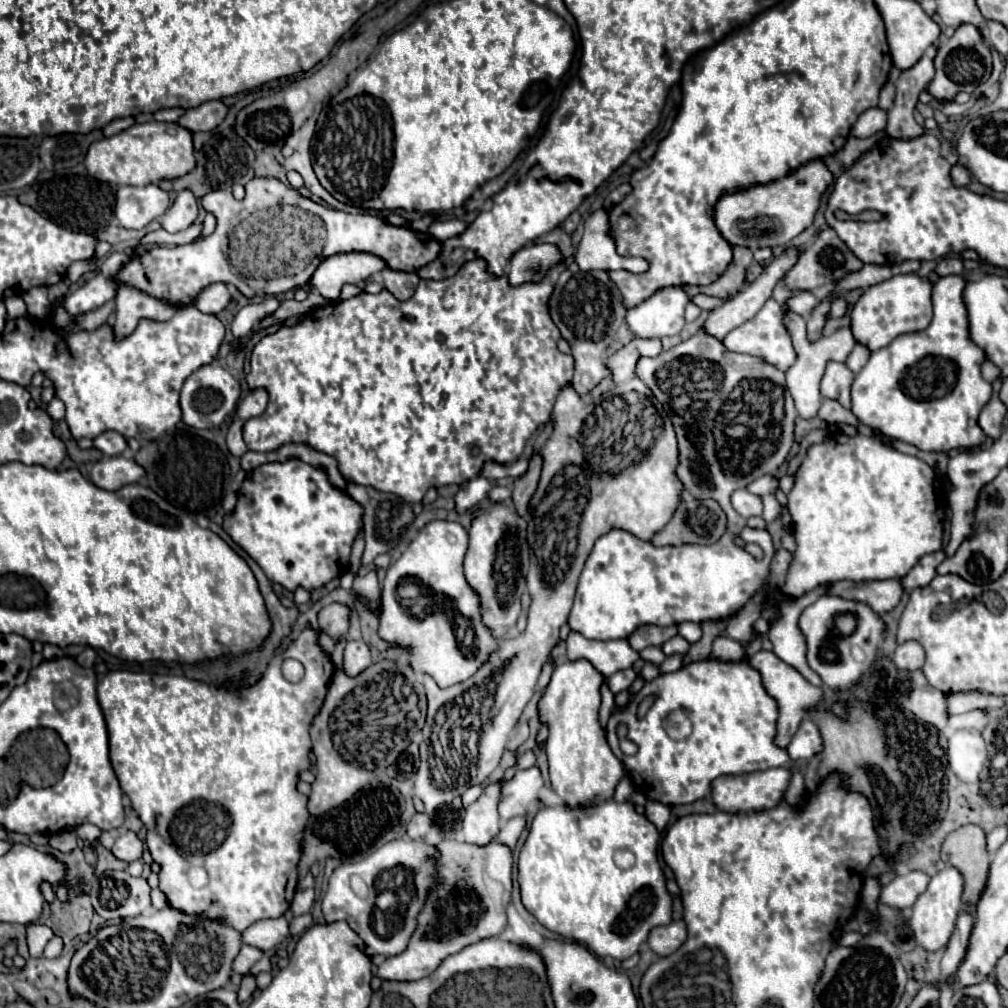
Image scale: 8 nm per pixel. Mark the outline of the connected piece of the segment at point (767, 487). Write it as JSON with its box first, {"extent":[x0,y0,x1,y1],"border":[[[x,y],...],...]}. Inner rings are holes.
{"extent":[748,477,778,495],"border":[[[760,477],[748,487],[748,491],[756,495],[766,495],[766,493],[774,493],[776,487],[778,487],[778,481],[774,477]]]}

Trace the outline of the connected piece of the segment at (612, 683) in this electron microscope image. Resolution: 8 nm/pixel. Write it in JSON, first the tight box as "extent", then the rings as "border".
{"extent":[606,669,636,695],"border":[[[622,669],[622,671],[616,671],[614,675],[610,675],[606,683],[608,683],[608,689],[616,695],[616,693],[628,689],[634,679],[636,679],[636,671],[634,669]]]}

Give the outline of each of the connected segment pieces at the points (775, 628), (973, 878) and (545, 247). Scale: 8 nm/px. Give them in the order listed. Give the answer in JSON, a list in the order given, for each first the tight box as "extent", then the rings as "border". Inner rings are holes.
[{"extent":[768,585,826,687],"border":[[[820,585],[798,599],[782,597],[780,591],[770,593],[770,597],[778,601],[778,619],[770,625],[770,633],[768,633],[774,645],[774,653],[784,663],[790,663],[796,671],[800,671],[802,677],[816,687],[822,685],[822,679],[810,669],[806,661],[806,641],[798,629],[798,617],[810,603],[814,603],[820,595],[824,595],[824,591],[826,585]]]},{"extent":[942,825,990,913],"border":[[[962,825],[950,833],[942,845],[942,861],[956,867],[964,877],[962,903],[968,913],[974,913],[974,907],[984,891],[988,877],[990,857],[986,853],[986,833],[978,825]]]},{"extent":[508,243,568,287],"border":[[[534,243],[530,247],[522,247],[510,259],[508,281],[514,287],[524,283],[538,283],[552,275],[554,267],[560,263],[568,263],[568,259],[552,243]]]}]

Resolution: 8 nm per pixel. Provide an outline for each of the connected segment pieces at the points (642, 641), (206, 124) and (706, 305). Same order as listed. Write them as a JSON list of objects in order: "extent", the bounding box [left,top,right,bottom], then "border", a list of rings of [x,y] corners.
[{"extent":[628,625,678,651],"border":[[[644,625],[642,629],[636,629],[630,637],[628,637],[628,643],[632,649],[636,651],[642,651],[644,647],[648,645],[662,645],[664,641],[668,641],[670,637],[674,637],[678,633],[678,627],[676,625],[670,625],[670,627],[658,627],[658,625]]]},{"extent":[180,101,228,131],"border":[[[206,101],[198,105],[196,109],[188,109],[180,117],[180,125],[186,127],[188,131],[212,131],[216,129],[228,115],[228,107],[222,101]]]},{"extent":[692,295,722,311],"border":[[[694,295],[692,297],[692,303],[698,305],[700,309],[706,309],[706,311],[712,311],[714,307],[718,307],[722,303],[722,299],[716,299],[716,297],[708,297],[708,295]]]}]

